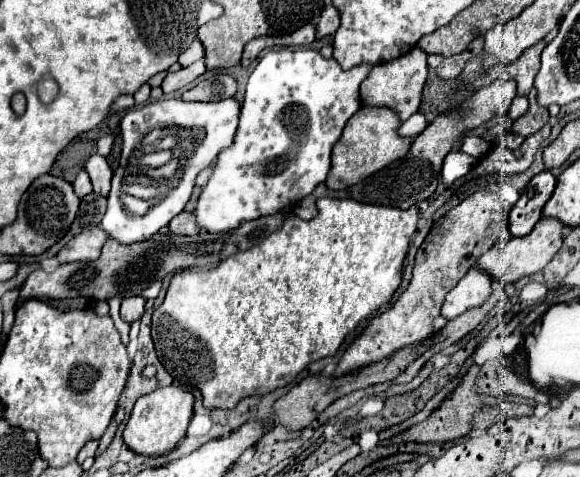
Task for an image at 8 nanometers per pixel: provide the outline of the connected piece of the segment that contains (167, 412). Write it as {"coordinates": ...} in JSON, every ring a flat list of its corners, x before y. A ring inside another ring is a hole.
{"coordinates":[[174,386,160,388,148,396,138,398,134,404,134,410,128,418,128,424,124,428,126,446,142,456,168,454,184,438,186,428,192,418,192,406,194,406,194,396,190,392,184,392]]}

